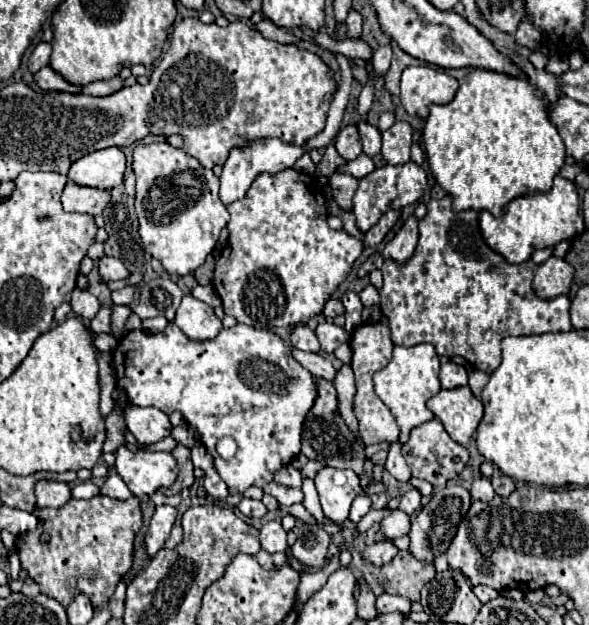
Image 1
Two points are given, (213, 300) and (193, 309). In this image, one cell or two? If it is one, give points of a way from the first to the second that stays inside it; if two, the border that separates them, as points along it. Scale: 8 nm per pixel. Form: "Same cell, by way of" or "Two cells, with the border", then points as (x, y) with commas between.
Two cells, with the border (190, 293), (195, 298), (197, 298), (197, 300), (205, 302), (205, 304), (208, 304), (209, 306), (211, 306), (211, 308), (214, 309)

